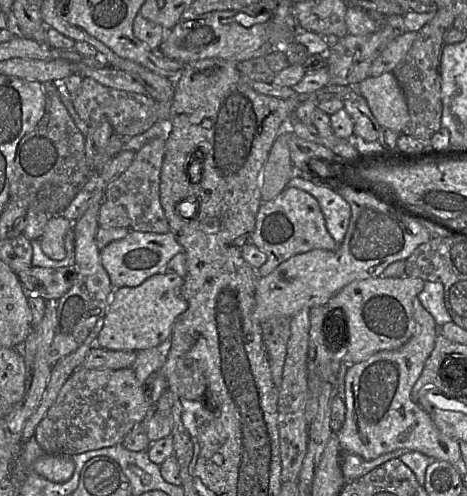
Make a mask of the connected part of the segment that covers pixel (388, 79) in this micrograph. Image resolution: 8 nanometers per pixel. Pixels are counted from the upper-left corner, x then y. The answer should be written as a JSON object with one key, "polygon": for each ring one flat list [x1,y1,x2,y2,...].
{"polygon":[[393,72,368,77,356,87,382,128,402,133,410,115,405,95]]}

